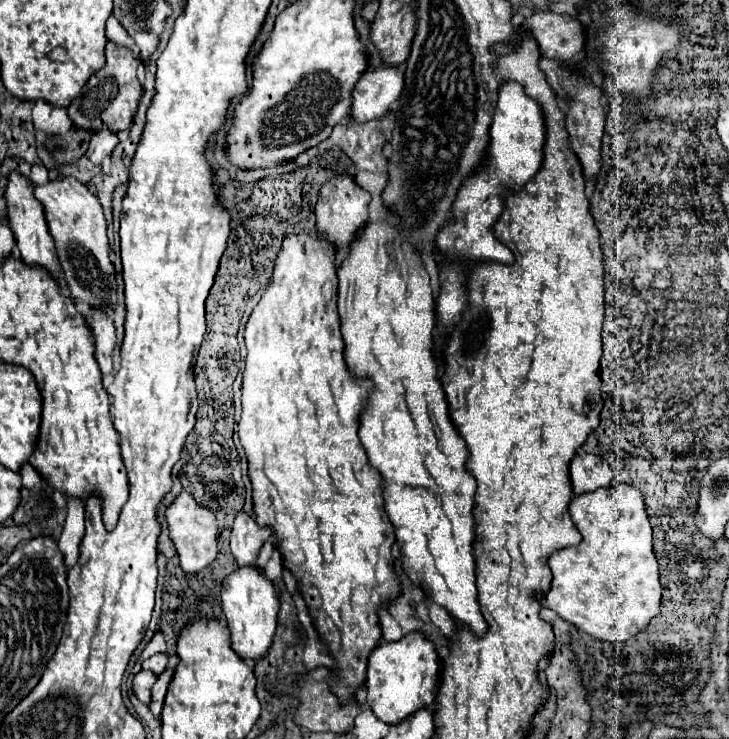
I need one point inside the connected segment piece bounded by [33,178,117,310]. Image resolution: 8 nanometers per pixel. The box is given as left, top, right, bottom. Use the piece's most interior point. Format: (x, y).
(74, 216)

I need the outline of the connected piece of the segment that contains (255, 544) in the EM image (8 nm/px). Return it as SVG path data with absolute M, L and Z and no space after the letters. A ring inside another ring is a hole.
M239 512L231 528L231 554L237 566L251 566L257 560L261 546L271 538L267 528L257 526L253 516Z

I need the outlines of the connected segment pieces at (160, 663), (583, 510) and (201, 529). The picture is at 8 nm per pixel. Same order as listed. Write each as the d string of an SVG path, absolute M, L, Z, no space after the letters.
M155 654L143 662L143 668L151 670L155 674L161 674L165 670L165 666L167 666L167 654Z
M583 450L571 462L569 474L573 492L581 494L573 498L569 514L583 542L577 548L553 554L553 582L543 598L543 606L597 640L623 644L639 634L659 614L661 606L659 564L651 546L651 524L643 496L629 484L613 484L611 466Z
M181 492L171 506L165 508L163 512L167 528L169 528L169 538L177 550L179 556L179 566L183 572L193 574L193 572L201 572L203 568L207 568L215 556L217 556L217 522L215 522L215 514L207 508L201 508L193 496L189 492Z

